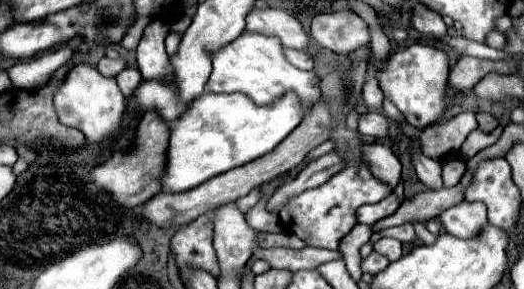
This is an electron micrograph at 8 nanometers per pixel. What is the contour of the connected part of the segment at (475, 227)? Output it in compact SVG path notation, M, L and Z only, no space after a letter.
M459 203L441 213L441 223L449 235L459 239L473 239L487 227L487 207L483 203Z

